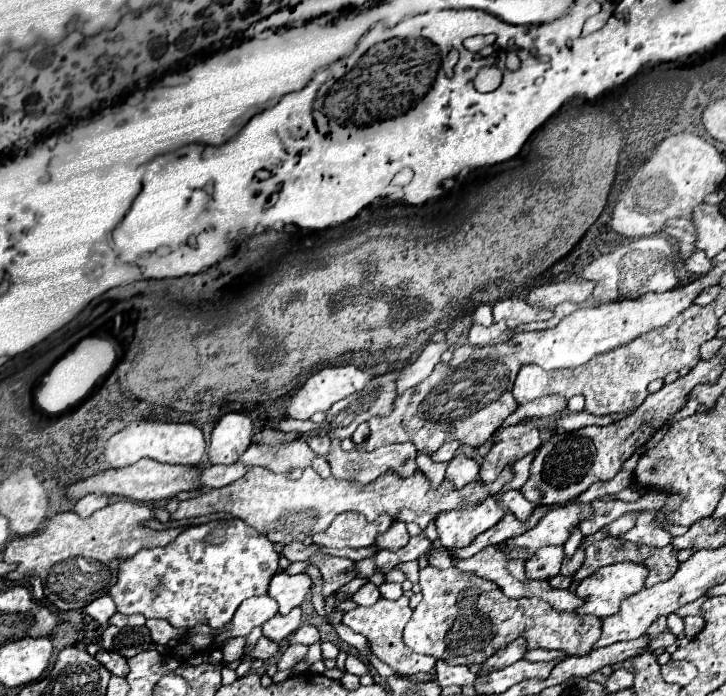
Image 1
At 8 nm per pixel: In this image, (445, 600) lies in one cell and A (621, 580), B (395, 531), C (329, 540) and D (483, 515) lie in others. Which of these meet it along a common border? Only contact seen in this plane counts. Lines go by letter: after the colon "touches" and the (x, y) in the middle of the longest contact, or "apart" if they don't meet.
A: touches (590, 614)
B: apart
C: apart
D: apart

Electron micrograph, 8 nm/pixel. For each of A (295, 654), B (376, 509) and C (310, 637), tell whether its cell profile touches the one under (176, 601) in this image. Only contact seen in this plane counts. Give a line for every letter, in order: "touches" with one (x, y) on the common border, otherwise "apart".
A: apart
B: touches (254, 528)
C: apart

